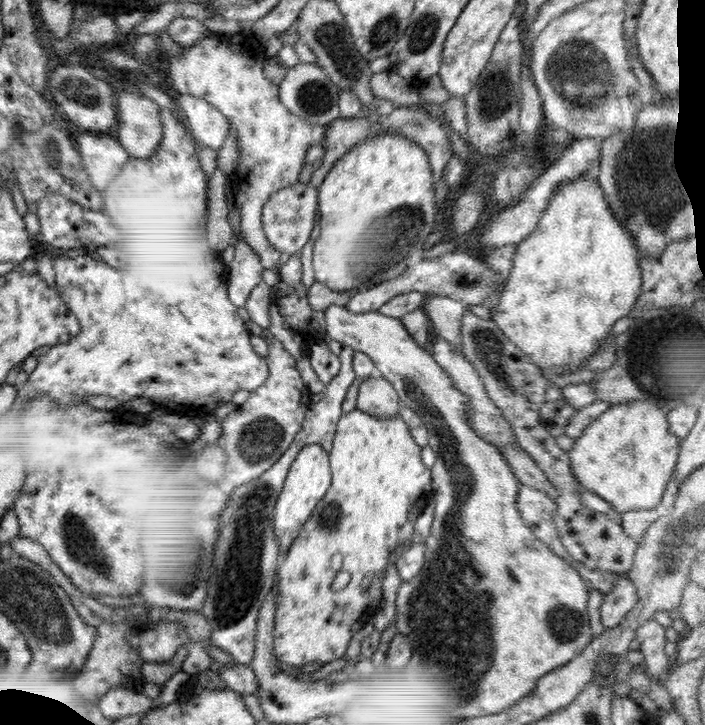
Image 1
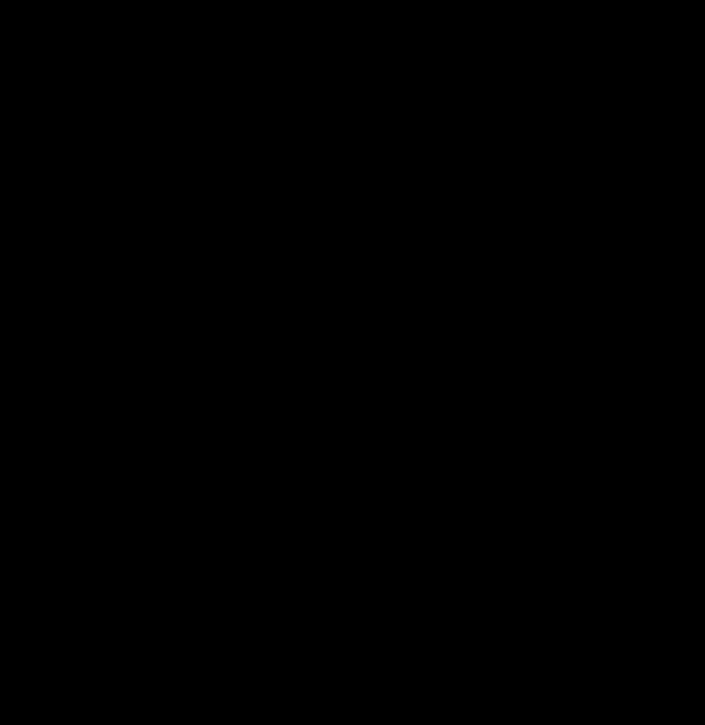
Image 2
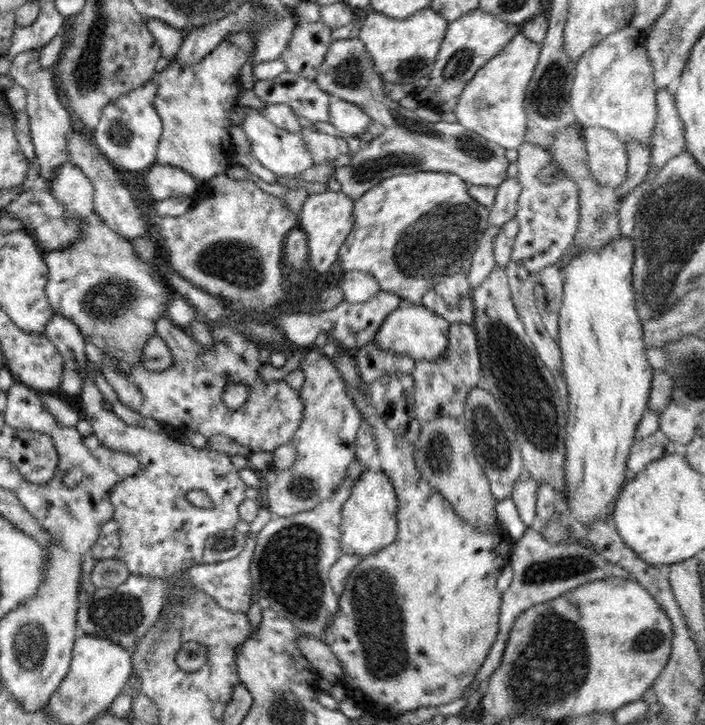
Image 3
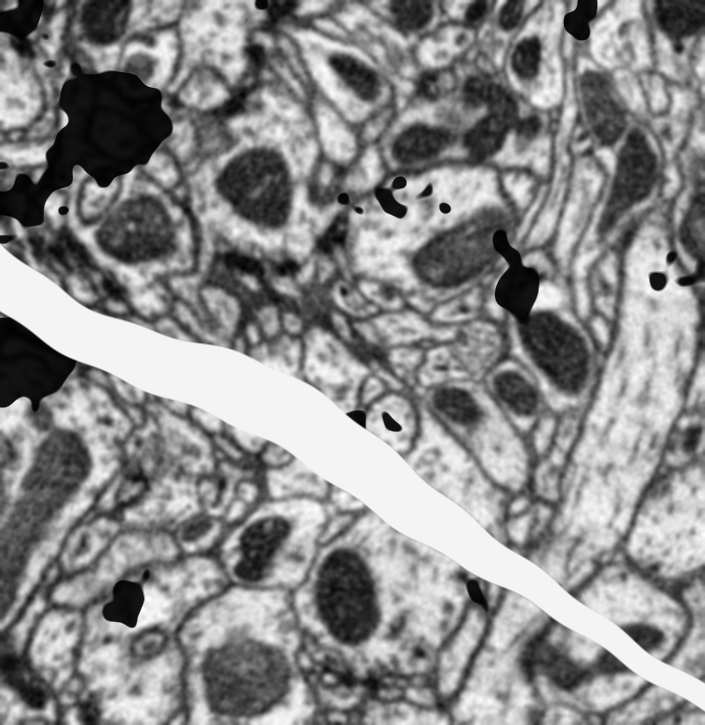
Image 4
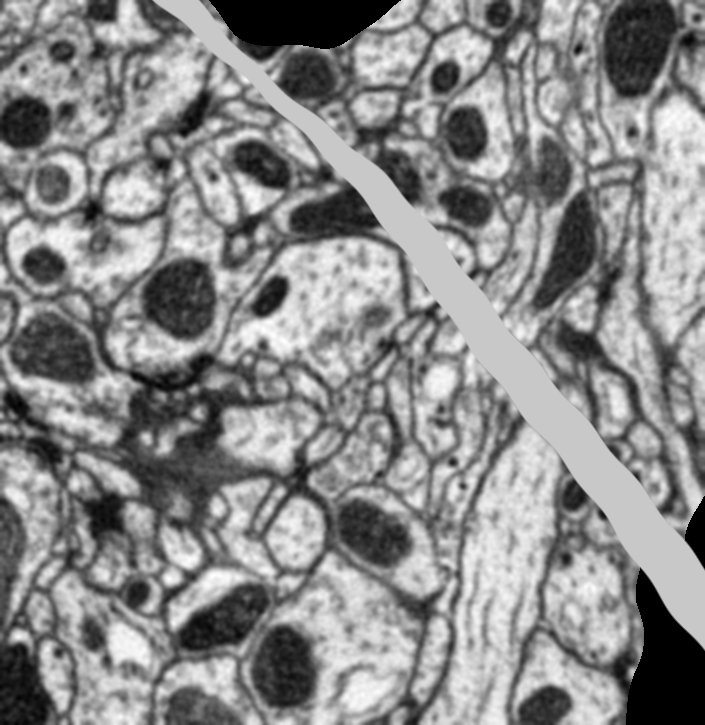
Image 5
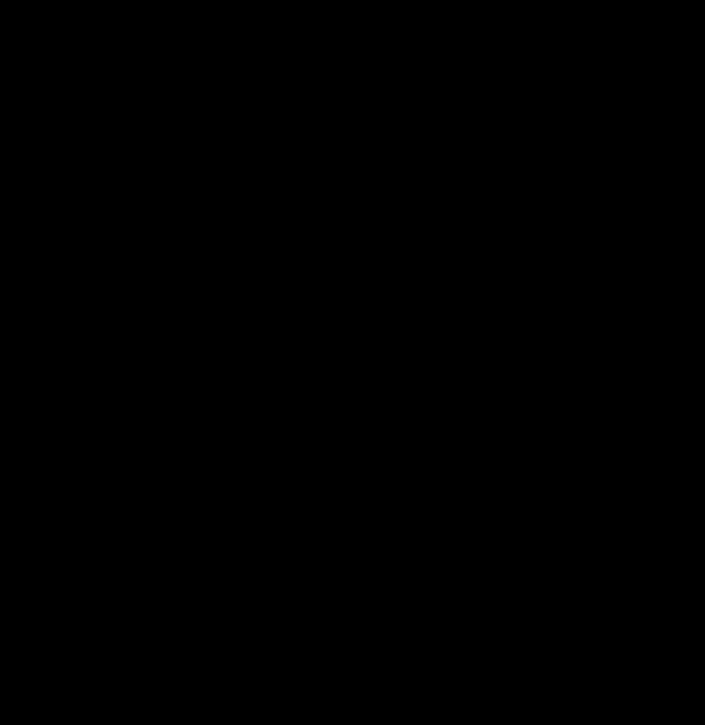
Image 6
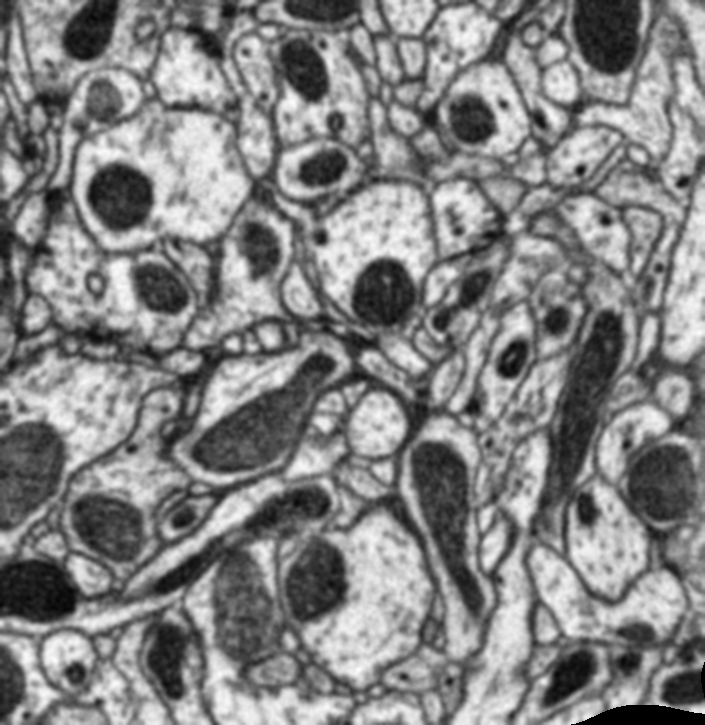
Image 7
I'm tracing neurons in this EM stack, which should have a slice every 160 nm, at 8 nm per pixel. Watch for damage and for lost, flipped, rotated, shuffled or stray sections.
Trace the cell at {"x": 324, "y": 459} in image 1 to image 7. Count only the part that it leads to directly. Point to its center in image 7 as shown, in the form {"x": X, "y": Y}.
{"x": 380, "y": 426}

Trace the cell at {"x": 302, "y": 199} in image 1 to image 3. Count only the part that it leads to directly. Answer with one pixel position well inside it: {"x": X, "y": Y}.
{"x": 328, "y": 217}

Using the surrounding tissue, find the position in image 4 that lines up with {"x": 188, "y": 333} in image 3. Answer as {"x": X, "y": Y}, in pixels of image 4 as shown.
{"x": 201, "y": 255}

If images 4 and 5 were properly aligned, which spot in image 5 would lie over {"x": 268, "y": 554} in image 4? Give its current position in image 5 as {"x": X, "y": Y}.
{"x": 220, "y": 619}

